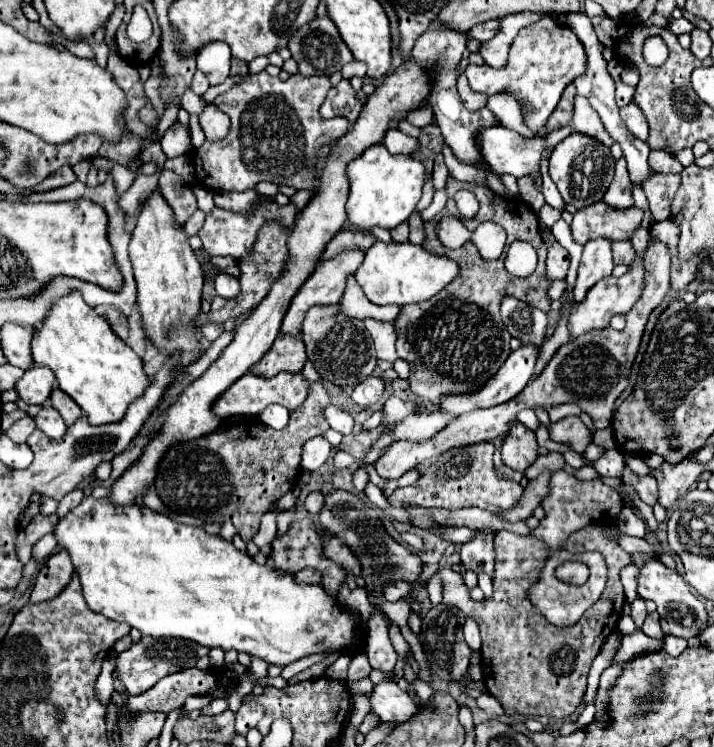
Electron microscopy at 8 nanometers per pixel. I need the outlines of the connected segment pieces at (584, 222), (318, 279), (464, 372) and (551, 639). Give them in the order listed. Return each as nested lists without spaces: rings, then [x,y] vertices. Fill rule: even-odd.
[[[596,202],[576,212],[570,228],[574,240],[578,244],[586,244],[598,236],[608,236],[610,240],[630,240],[640,222],[640,208],[632,206],[628,210],[614,210],[602,202]]]
[[[344,250],[342,254],[326,260],[326,262],[320,262],[314,272],[308,276],[308,280],[298,288],[298,292],[292,296],[290,300],[290,306],[282,318],[282,324],[280,324],[280,334],[290,334],[290,336],[300,336],[300,328],[302,328],[302,322],[304,322],[304,316],[306,312],[312,308],[312,306],[332,306],[332,304],[338,304],[342,294],[344,294],[344,282],[346,282],[346,276],[348,274],[354,274],[356,268],[362,264],[362,258],[364,258],[364,252],[360,250]]]
[[[448,176],[448,180],[446,180],[448,202],[446,202],[444,212],[454,212],[456,204],[454,204],[452,194],[454,194],[454,190],[460,190],[460,188],[468,188],[470,192],[474,192],[480,202],[478,216],[474,220],[464,222],[468,226],[468,230],[472,232],[478,224],[490,220],[490,222],[500,224],[506,230],[508,240],[506,240],[504,252],[498,260],[484,262],[478,256],[478,250],[474,248],[472,242],[466,242],[458,250],[450,250],[450,248],[442,246],[442,242],[438,240],[438,234],[436,234],[440,218],[434,218],[428,224],[424,224],[424,230],[426,230],[426,240],[422,244],[424,250],[428,250],[430,254],[436,254],[436,256],[446,256],[450,260],[456,260],[460,272],[458,272],[458,278],[454,278],[442,292],[438,292],[430,300],[420,302],[420,304],[402,306],[398,318],[394,320],[394,330],[398,334],[398,340],[396,340],[398,358],[408,362],[408,366],[412,370],[410,378],[408,378],[412,392],[424,400],[430,400],[436,406],[440,404],[440,398],[446,394],[478,392],[500,370],[500,366],[506,362],[508,354],[512,352],[510,344],[508,344],[510,334],[508,334],[508,330],[504,330],[504,324],[500,320],[500,306],[498,306],[500,296],[512,294],[530,306],[542,308],[544,312],[550,310],[548,288],[552,282],[546,278],[546,250],[544,250],[544,242],[540,238],[540,224],[536,220],[536,214],[522,200],[500,198],[486,186],[460,182],[452,176]],[[514,240],[524,240],[524,242],[532,244],[538,252],[536,272],[526,278],[512,276],[504,266],[508,246]]]
[[[588,524],[586,528],[574,532],[564,548],[572,554],[596,550],[606,558],[608,564],[608,584],[600,600],[590,606],[580,622],[570,628],[556,628],[546,622],[546,618],[528,602],[528,586],[538,580],[542,564],[548,556],[546,546],[532,538],[510,530],[502,530],[496,536],[496,572],[494,572],[494,594],[484,602],[474,602],[468,596],[464,580],[456,576],[450,568],[440,568],[436,576],[442,578],[442,602],[458,606],[466,616],[472,616],[482,634],[482,674],[488,692],[498,698],[506,714],[514,710],[522,716],[552,716],[568,718],[580,704],[586,690],[586,674],[592,660],[600,652],[608,634],[616,630],[622,616],[624,590],[620,582],[620,570],[630,564],[632,556],[620,548],[618,536],[622,534],[616,524],[610,524],[614,536],[606,536],[606,526]]]

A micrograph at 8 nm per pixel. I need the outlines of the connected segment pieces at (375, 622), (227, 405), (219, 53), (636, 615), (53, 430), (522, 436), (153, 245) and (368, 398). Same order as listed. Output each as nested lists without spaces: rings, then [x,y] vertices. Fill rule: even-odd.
[[[374,610],[370,622],[368,622],[368,644],[366,654],[372,668],[380,668],[390,672],[398,660],[398,654],[388,638],[388,622],[382,616],[382,612]]]
[[[280,372],[272,378],[262,378],[254,374],[244,374],[238,378],[222,396],[218,396],[212,404],[212,412],[218,418],[228,418],[228,416],[258,416],[268,404],[282,404],[288,410],[298,408],[308,394],[308,382],[302,374],[288,374]]]
[[[208,42],[196,54],[198,70],[202,70],[210,86],[222,84],[230,74],[230,48],[224,42]]]
[[[636,598],[630,606],[632,606],[632,614],[630,616],[636,622],[636,626],[640,628],[642,622],[644,622],[644,618],[646,618],[646,602],[642,598]]]
[[[48,404],[34,416],[34,420],[36,420],[36,428],[40,428],[44,434],[48,434],[54,440],[60,440],[66,434],[68,426],[64,424],[64,420],[56,412],[56,408],[52,408]]]
[[[512,422],[510,430],[506,432],[502,444],[500,444],[500,452],[502,452],[502,462],[510,468],[514,468],[516,472],[524,472],[536,458],[538,444],[536,444],[536,434],[526,428],[520,422]]]
[[[158,190],[148,194],[142,202],[130,240],[130,260],[138,284],[138,308],[148,340],[168,354],[184,352],[184,366],[192,364],[204,354],[204,346],[192,326],[196,312],[200,310],[204,274],[194,250],[188,244],[184,228],[176,222],[170,204]],[[166,332],[170,332],[170,336]]]
[[[370,376],[360,388],[354,390],[352,394],[352,400],[362,406],[362,408],[368,408],[372,404],[376,404],[380,400],[384,392],[384,380],[382,378],[376,378],[376,376]]]

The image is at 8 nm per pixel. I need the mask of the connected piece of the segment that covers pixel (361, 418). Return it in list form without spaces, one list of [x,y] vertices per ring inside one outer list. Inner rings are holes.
[[[382,410],[375,411],[371,415],[365,416],[365,411],[349,411],[357,424],[361,426],[362,431],[370,431],[378,428],[383,421],[384,415]]]

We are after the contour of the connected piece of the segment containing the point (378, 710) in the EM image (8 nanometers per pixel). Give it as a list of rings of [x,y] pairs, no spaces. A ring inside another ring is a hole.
[[[380,682],[368,694],[372,712],[380,716],[382,722],[408,720],[418,710],[418,700],[410,698],[404,690],[398,688],[396,682]]]

